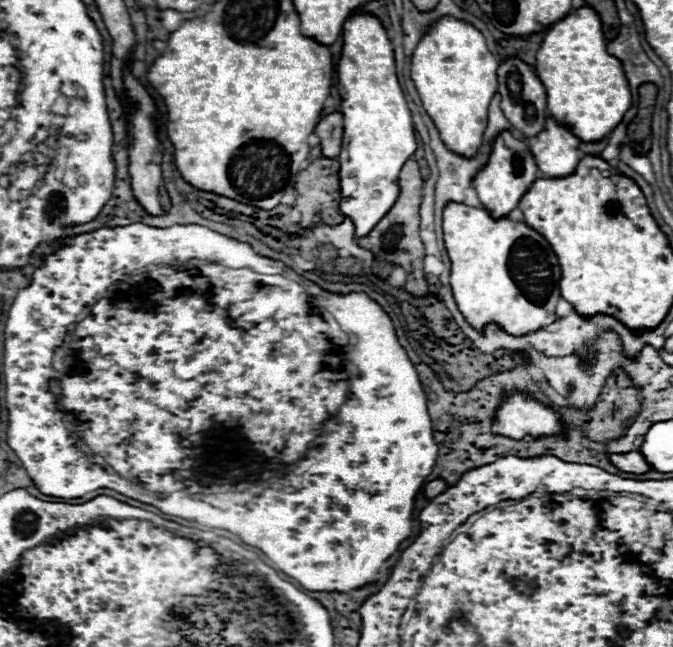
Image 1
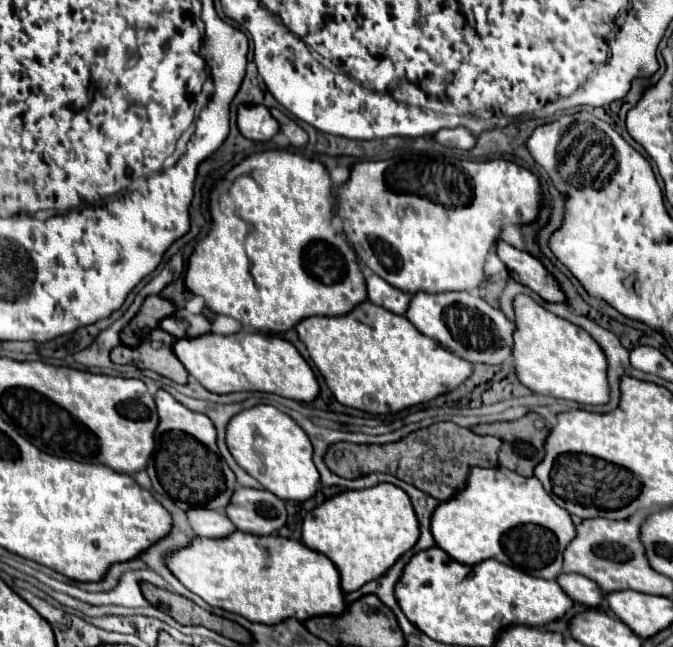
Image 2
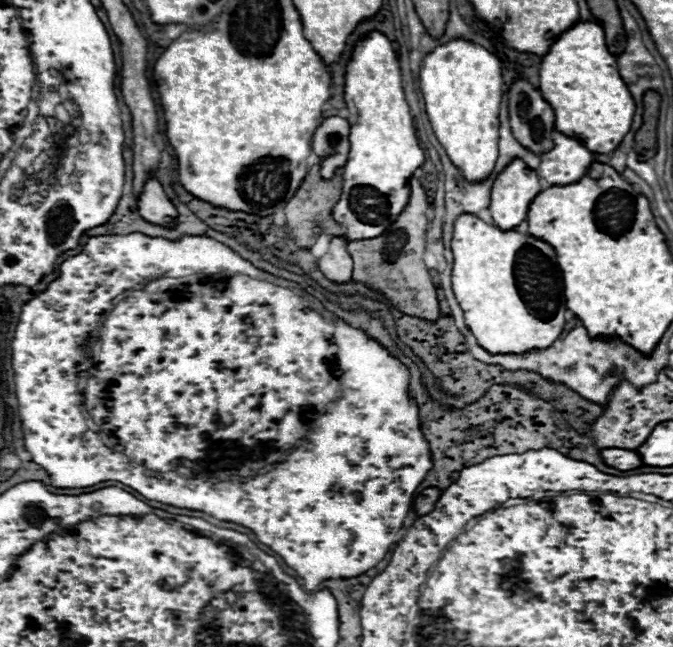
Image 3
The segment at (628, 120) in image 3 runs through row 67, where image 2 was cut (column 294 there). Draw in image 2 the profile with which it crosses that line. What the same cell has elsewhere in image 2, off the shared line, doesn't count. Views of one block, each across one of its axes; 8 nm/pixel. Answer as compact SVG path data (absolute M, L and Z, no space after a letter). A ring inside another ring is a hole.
M236 530L226 538L194 536L190 544L166 552L164 564L204 602L236 612L250 622L278 624L286 618L304 622L312 616L342 614L346 610L336 566L324 554L278 534L254 536Z

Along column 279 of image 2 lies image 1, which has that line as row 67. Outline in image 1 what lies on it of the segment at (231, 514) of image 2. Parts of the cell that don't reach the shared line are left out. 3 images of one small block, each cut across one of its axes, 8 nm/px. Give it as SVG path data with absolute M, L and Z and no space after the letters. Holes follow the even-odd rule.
M506 58L498 64L498 94L502 98L502 112L508 122L518 128L524 136L536 136L544 126L546 114L546 90L538 78L538 74L520 58Z

